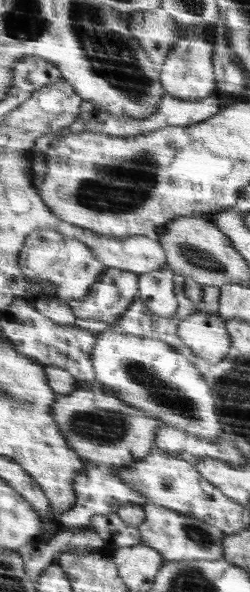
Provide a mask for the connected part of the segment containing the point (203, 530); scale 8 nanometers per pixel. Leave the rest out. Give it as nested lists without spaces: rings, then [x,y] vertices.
[[[148,503],[146,505],[147,519],[138,528],[143,534],[144,543],[158,549],[166,561],[181,561],[185,559],[219,561],[225,558],[225,540],[228,533],[218,527],[209,525],[206,521],[193,515]]]

